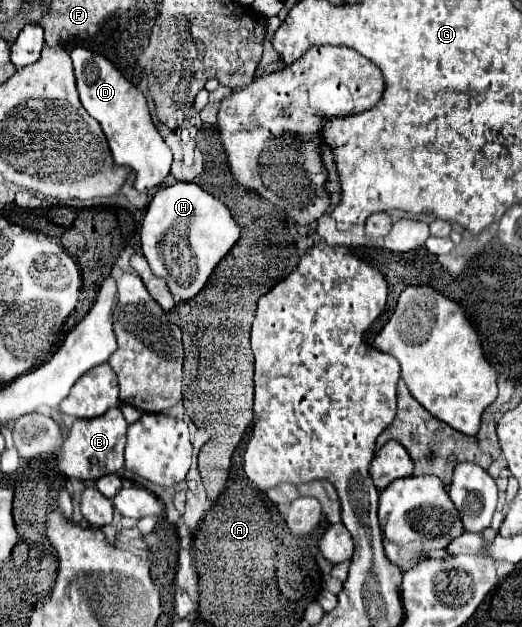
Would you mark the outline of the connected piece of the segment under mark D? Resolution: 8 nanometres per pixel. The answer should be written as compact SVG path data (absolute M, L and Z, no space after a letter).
M75 46L69 56L73 60L81 104L89 116L101 124L115 164L131 166L135 170L135 188L139 192L151 192L167 178L173 158L171 150L151 122L145 96L101 54Z

